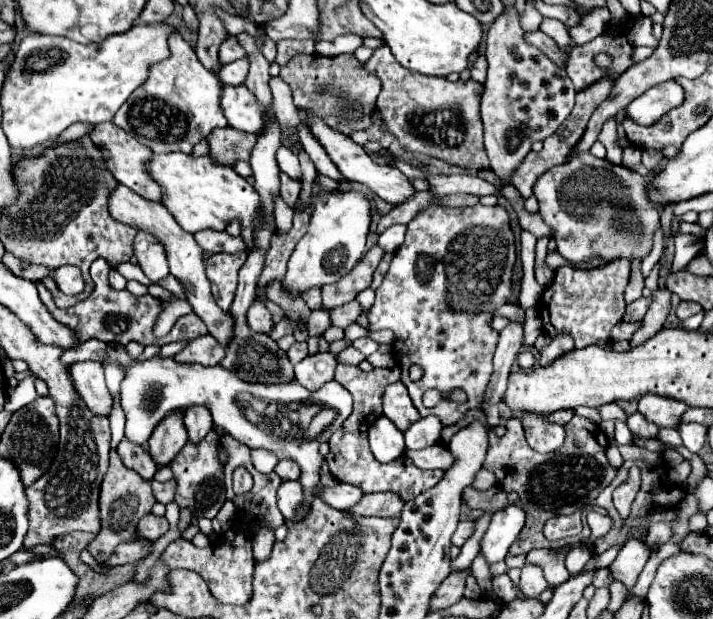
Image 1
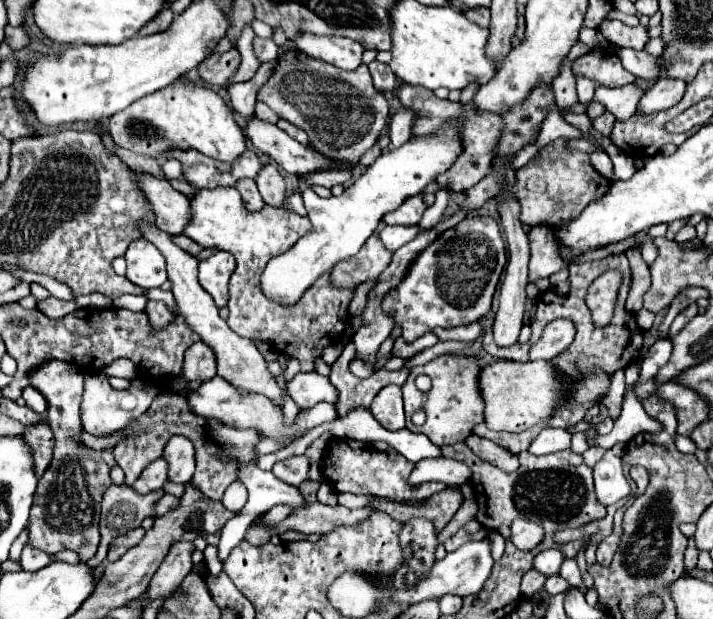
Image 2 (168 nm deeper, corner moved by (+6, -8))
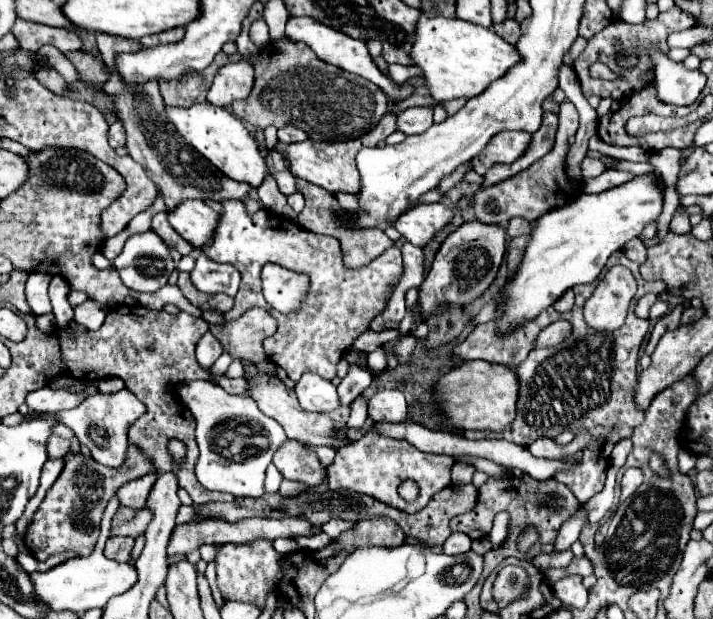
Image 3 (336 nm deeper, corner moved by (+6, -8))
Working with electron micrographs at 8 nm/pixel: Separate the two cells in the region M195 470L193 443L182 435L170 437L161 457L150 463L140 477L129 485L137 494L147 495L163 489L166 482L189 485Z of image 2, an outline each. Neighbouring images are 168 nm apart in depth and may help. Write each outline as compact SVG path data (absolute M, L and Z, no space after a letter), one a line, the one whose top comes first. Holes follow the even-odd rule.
M182 435L172 436L161 456L168 465L167 482L189 485L195 470L193 443Z
M159 457L153 463L150 463L140 477L129 485L137 494L147 495L152 491L163 489L164 484L167 482L168 465L164 462L163 457Z

